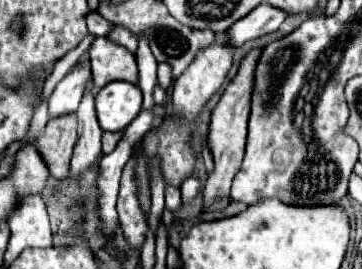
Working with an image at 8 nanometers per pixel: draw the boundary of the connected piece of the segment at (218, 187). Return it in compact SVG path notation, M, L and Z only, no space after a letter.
M252 49L240 63L240 69L236 77L230 81L226 91L222 93L218 105L212 109L210 117L210 129L208 129L208 143L214 155L214 171L208 175L208 183L204 189L204 205L210 205L218 199L230 197L230 187L234 175L240 171L244 147L246 147L246 131L248 131L248 117L250 117L250 103L252 103L252 91L254 91L254 75L256 65L262 55L262 49Z

